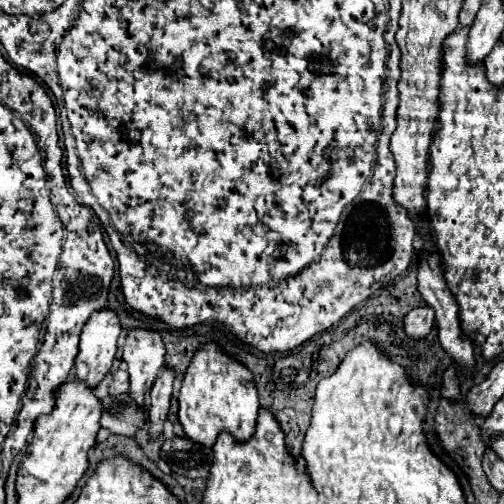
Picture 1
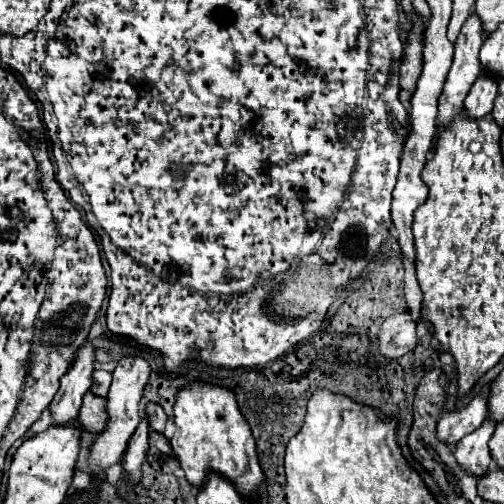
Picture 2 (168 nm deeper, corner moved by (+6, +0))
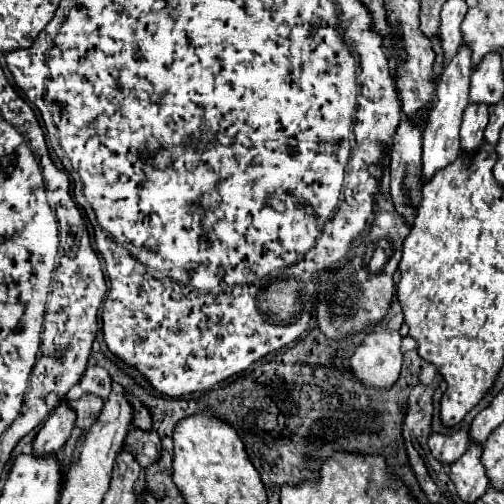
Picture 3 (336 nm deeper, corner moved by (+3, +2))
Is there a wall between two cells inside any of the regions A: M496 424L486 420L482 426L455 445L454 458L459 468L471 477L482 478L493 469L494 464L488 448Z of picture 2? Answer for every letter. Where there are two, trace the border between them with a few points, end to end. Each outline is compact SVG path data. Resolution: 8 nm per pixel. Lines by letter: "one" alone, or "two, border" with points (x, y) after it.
A: one

